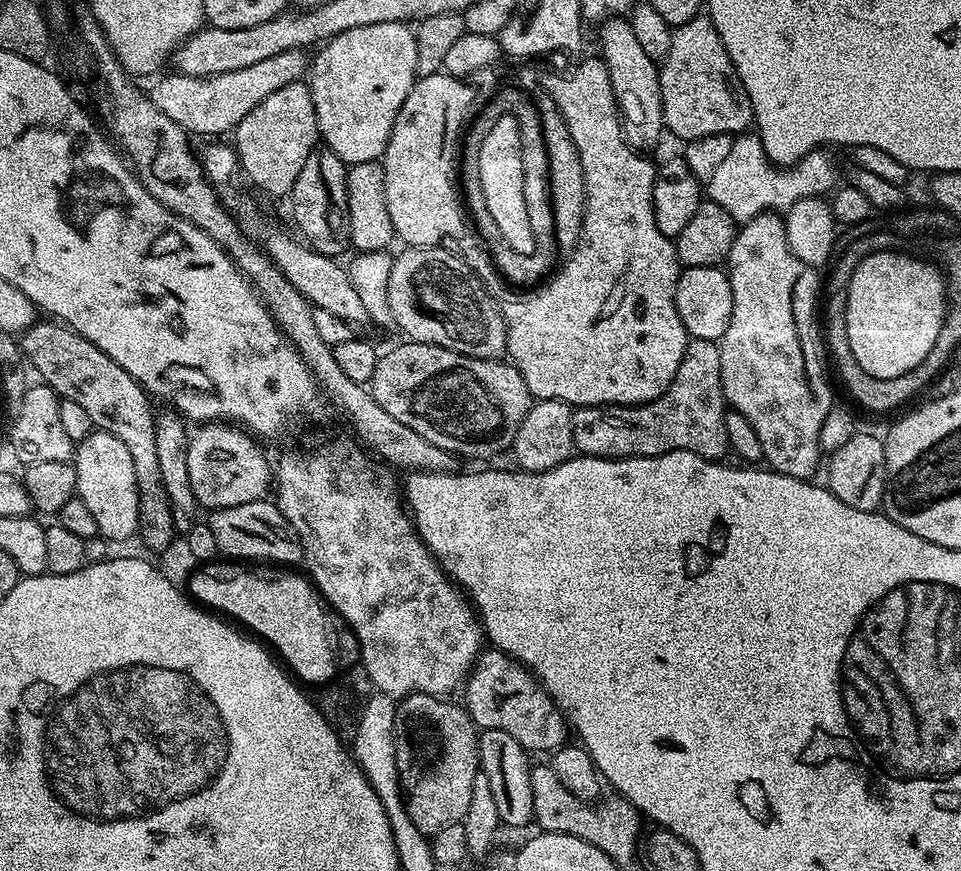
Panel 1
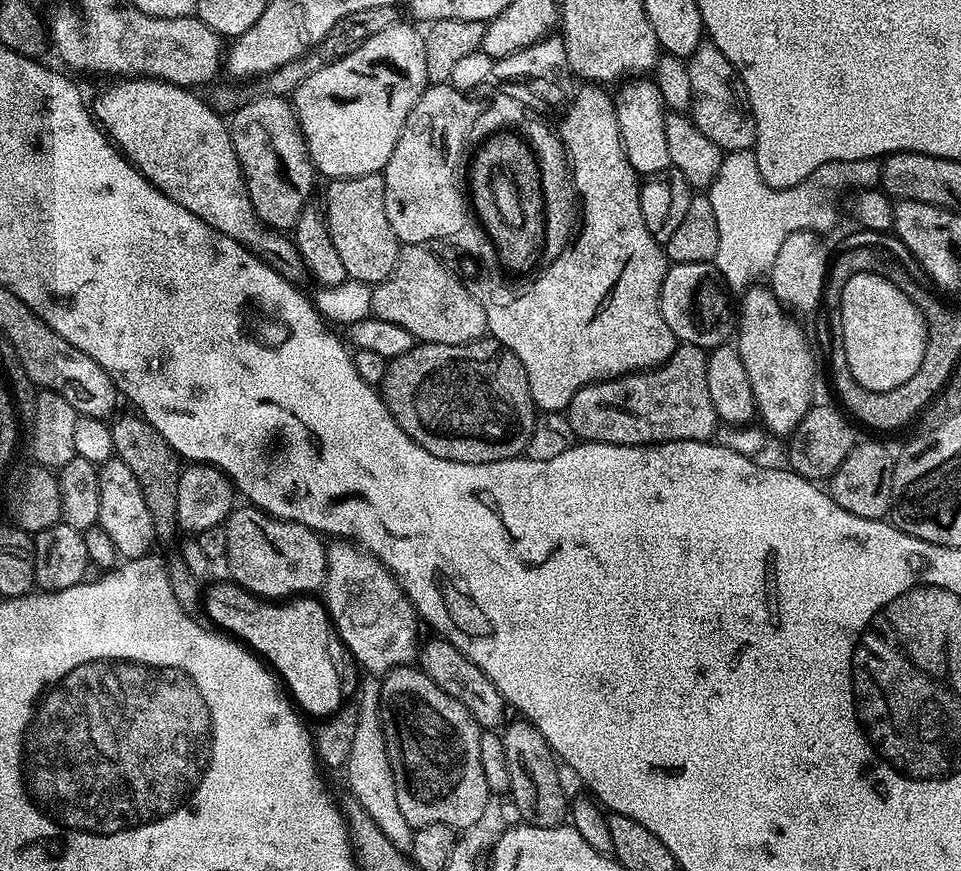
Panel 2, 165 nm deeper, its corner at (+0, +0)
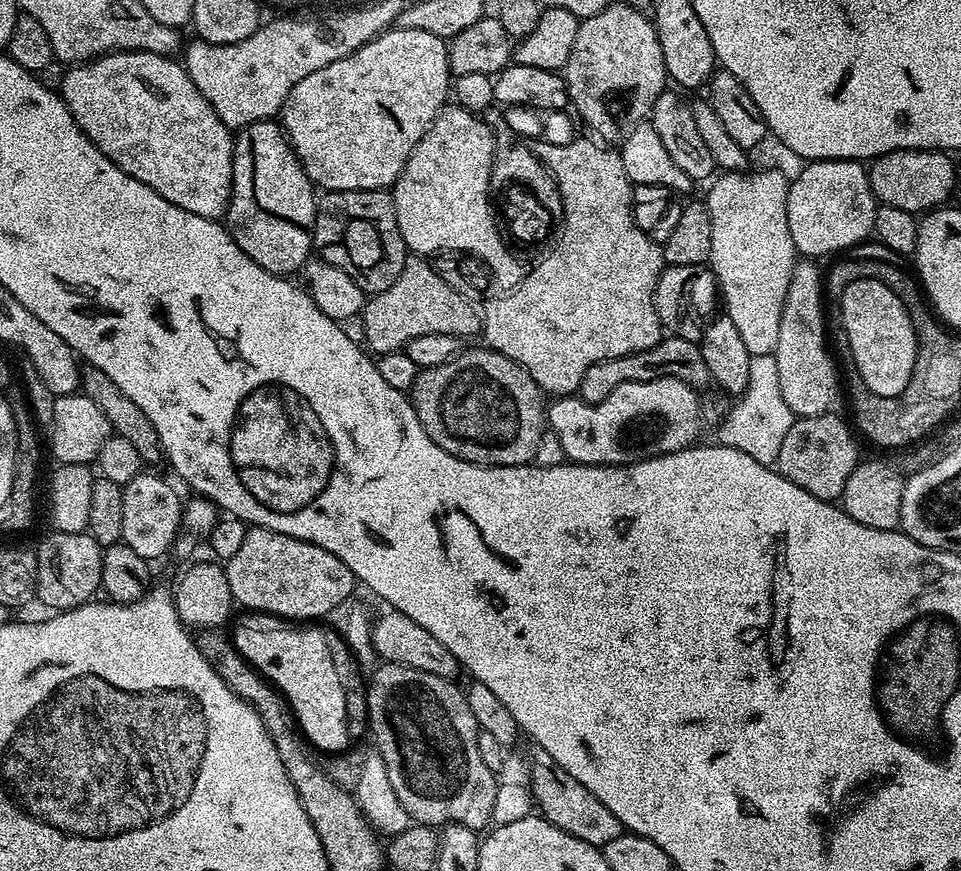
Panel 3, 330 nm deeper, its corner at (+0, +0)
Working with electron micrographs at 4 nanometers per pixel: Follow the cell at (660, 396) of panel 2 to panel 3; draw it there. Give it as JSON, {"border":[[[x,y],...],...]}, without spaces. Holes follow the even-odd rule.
{"border":[[[665,335],[650,350],[635,352],[622,358],[610,358],[602,362],[594,362],[586,374],[582,374],[579,397],[587,404],[597,404],[606,398],[618,386],[622,386],[631,380],[655,380],[657,376],[677,376],[685,380],[693,388],[703,389],[703,384],[709,383],[708,367],[700,353],[700,345],[697,341],[687,340],[681,336]]]}

